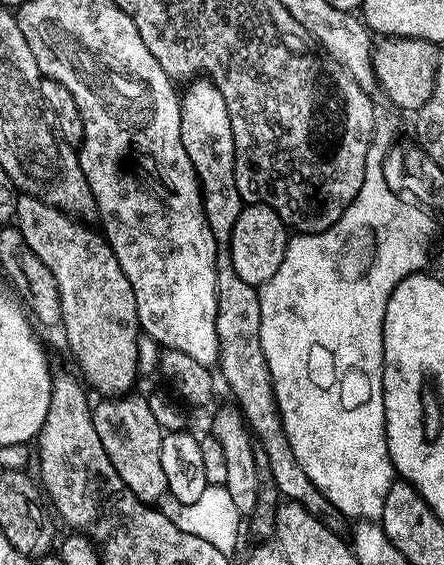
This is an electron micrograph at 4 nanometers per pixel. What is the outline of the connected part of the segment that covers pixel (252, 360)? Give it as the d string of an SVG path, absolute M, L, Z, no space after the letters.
M195 78L180 92L180 138L186 146L186 153L198 175L198 184L202 188L202 205L208 226L214 240L222 247L218 250L216 267L218 269L218 309L216 310L216 334L218 335L218 362L222 376L235 396L236 407L242 411L242 417L252 433L253 439L268 454L268 466L272 466L272 478L276 478L279 493L289 503L304 506L317 520L322 521L334 532L341 533L343 517L334 509L332 502L300 470L300 462L288 446L288 438L282 429L282 419L278 413L278 404L274 401L274 383L260 346L260 298L258 288L244 282L232 266L229 245L232 238L232 226L240 218L244 202L240 190L236 190L234 177L234 139L232 122L224 94L209 78Z

